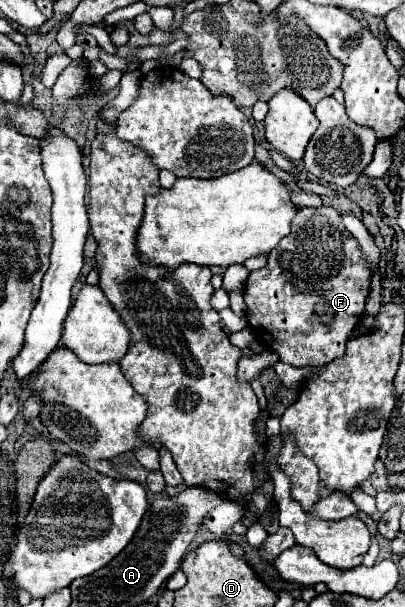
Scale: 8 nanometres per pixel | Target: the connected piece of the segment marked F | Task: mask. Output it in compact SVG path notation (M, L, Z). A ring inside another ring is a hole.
M332 205L298 207L296 217L292 219L292 233L280 239L280 245L276 245L268 257L268 265L252 271L244 287L246 317L256 333L256 341L268 351L274 351L282 363L296 369L324 365L342 357L346 341L364 313L366 297L370 293L370 277L372 269L358 247L358 241L342 225L342 217Z

